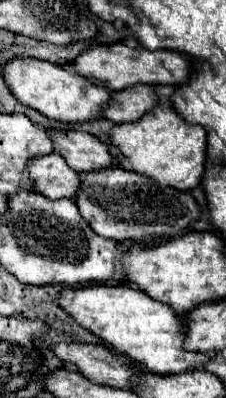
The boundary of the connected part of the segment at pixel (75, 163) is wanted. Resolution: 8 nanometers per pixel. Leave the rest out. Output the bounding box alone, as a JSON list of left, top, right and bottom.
[51,131,117,171]

